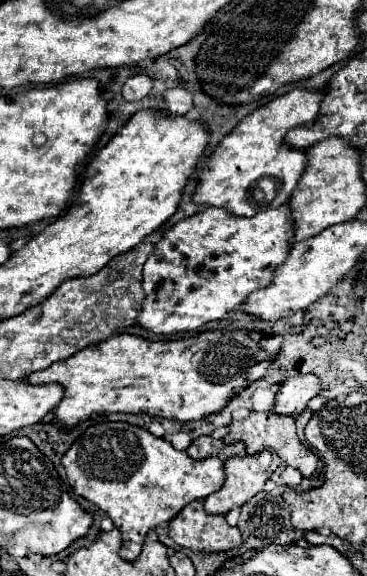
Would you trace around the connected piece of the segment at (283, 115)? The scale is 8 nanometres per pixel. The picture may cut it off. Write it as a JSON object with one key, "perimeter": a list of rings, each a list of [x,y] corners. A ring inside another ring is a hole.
{"perimeter":[[[294,88],[272,102],[256,108],[248,114],[214,150],[208,160],[208,170],[200,174],[200,184],[194,192],[196,204],[220,206],[238,216],[254,216],[260,208],[276,208],[286,204],[292,196],[292,190],[298,186],[298,180],[306,172],[308,154],[292,148],[284,142],[284,136],[300,126],[314,122],[320,112],[320,102],[326,92],[316,88]],[[276,178],[276,196],[270,202],[260,200],[260,180]]]}

